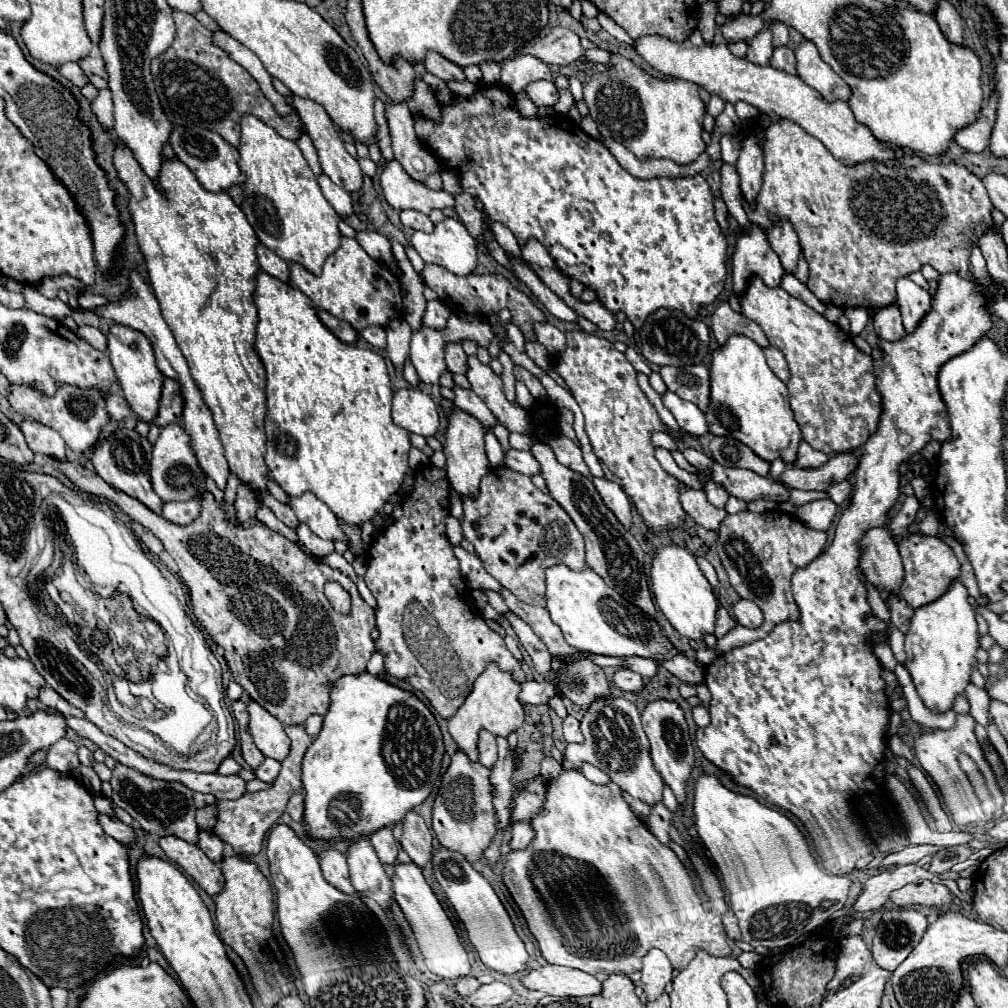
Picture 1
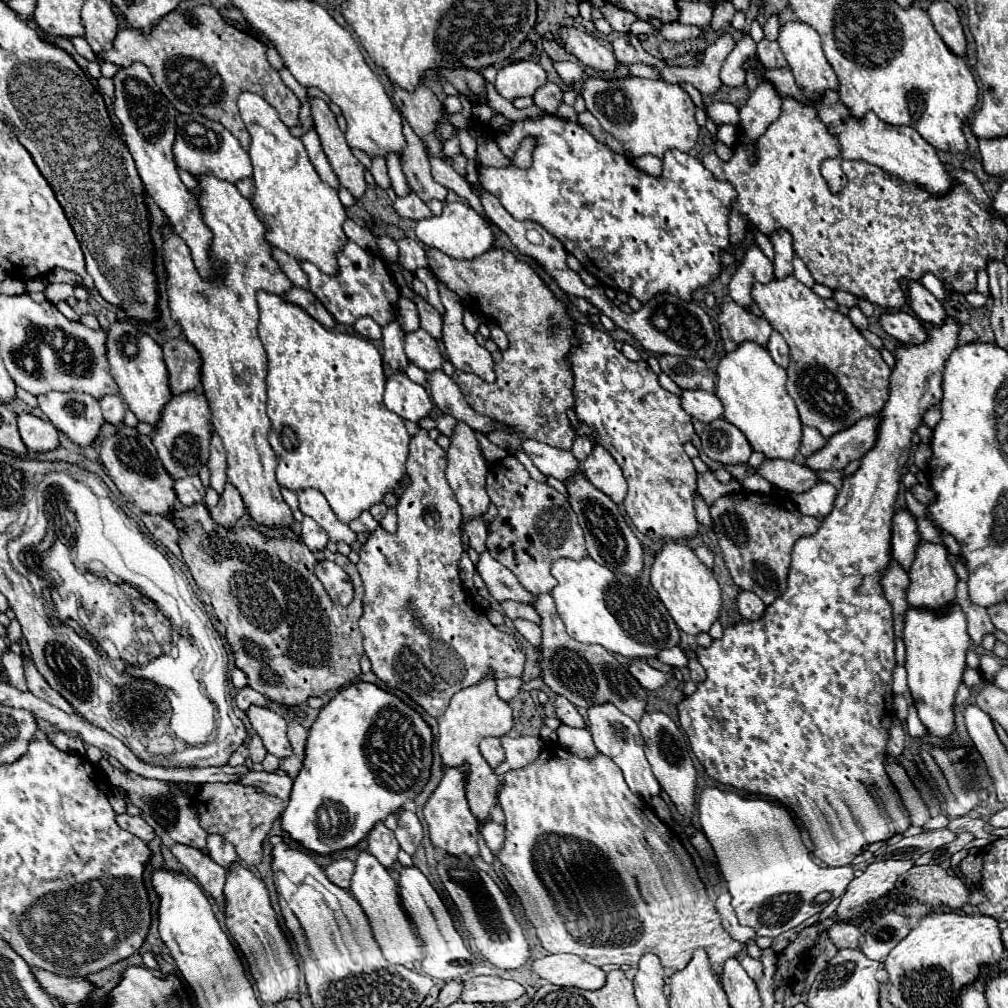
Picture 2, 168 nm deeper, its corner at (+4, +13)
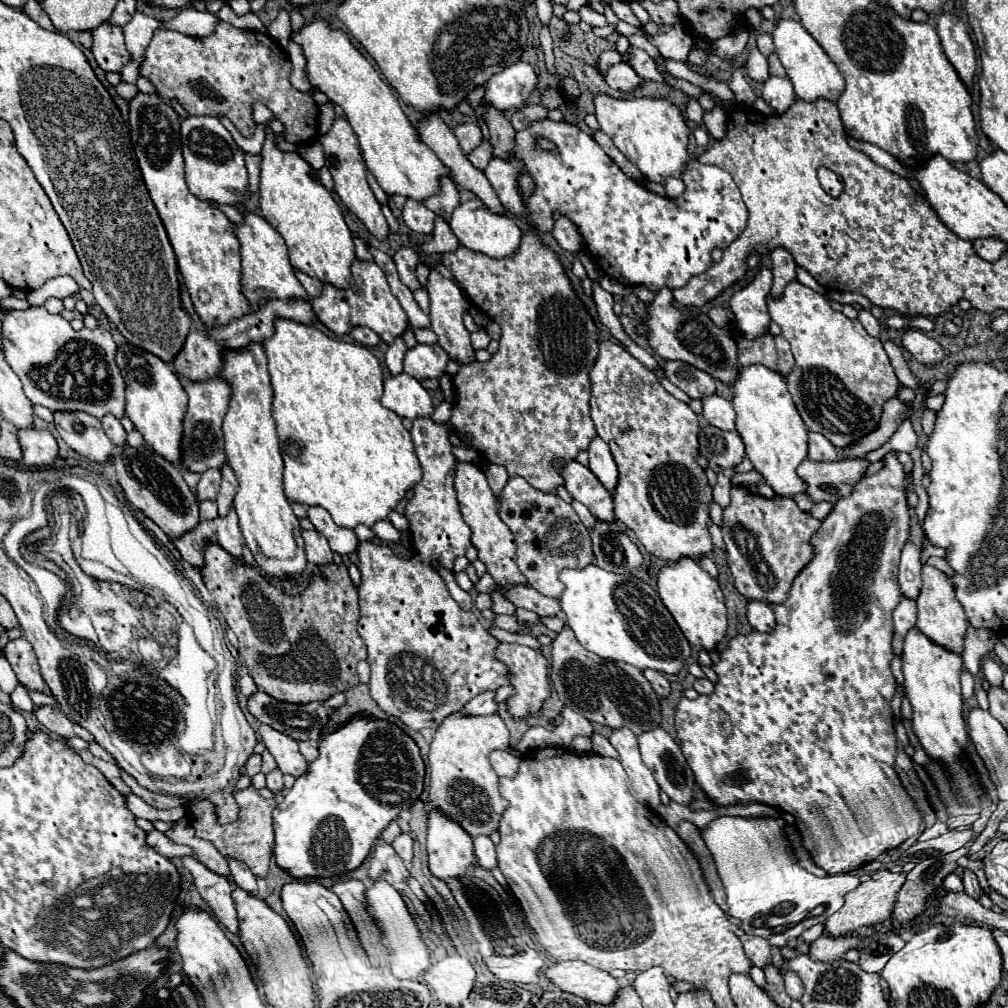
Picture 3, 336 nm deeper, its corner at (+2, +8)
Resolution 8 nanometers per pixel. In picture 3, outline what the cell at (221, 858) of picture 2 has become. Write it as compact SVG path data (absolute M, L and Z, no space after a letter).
M226 857L226 859L228 859L228 867L230 867L230 875L232 875L234 883L236 883L240 889L244 889L244 891L256 895L256 893L258 893L258 891L256 891L256 877L254 877L252 871L246 867L246 863L242 863L242 861L238 861L238 859L232 859L232 857Z

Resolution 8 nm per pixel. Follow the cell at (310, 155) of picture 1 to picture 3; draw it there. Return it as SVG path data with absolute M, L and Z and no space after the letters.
M286 10L280 11L275 21L267 28L267 33L278 41L279 45L285 49L292 33L290 14Z

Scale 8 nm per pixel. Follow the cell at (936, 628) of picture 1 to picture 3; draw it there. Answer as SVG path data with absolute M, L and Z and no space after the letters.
M912 627L904 639L902 651L902 667L904 667L904 693L912 705L912 727L932 759L938 759L948 765L952 773L954 789L958 791L964 803L976 803L984 795L984 789L978 784L977 777L964 763L958 763L958 755L962 751L960 745L968 743L966 721L962 715L962 693L960 693L960 673L962 673L962 655L954 653Z

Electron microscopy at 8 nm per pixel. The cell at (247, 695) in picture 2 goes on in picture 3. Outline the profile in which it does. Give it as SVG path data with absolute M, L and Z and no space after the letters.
M258 691L248 699L248 711L260 723L270 725L296 741L318 741L330 715L330 709L318 701L308 705L282 703L264 691Z

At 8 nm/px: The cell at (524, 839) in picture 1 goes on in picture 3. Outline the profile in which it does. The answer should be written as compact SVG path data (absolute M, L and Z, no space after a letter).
M480 835L474 839L474 853L482 867L494 869L496 867L496 845L488 835Z

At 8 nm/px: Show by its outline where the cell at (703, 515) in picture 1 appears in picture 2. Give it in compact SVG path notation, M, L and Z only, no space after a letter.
M696 496L696 500L694 500L694 506L696 506L696 518L698 518L698 522L702 524L702 526L712 526L712 518L710 518L710 510L708 510L708 506L706 506L706 502L702 500L702 496Z

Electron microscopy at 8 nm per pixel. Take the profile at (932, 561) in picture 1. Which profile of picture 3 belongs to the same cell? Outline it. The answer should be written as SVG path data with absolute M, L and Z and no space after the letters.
M922 565L922 591L916 599L916 605L918 605L918 623L916 623L916 627L926 637L930 637L934 643L938 643L938 645L942 645L950 651L962 653L962 649L964 649L962 643L964 643L964 633L966 633L968 621L966 621L966 613L964 613L962 605L958 603L958 599L954 595L954 587L948 581L944 571L940 571L932 565Z

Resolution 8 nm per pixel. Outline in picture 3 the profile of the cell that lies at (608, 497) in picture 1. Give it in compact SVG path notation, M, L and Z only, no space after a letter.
M594 437L588 447L588 455L590 455L590 471L612 493L614 487L618 485L618 465L614 463L608 445L600 437Z

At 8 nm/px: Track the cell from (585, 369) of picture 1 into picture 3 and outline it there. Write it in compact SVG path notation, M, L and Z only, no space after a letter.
M600 341L600 353L596 357L596 363L594 367L590 369L588 373L590 377L590 417L596 425L596 431L598 431L598 437L602 441L608 443L612 455L614 455L614 461L618 465L618 487L614 489L614 515L618 521L622 521L628 529L632 529L638 537L638 541L646 547L646 551L650 551L652 555L660 557L660 559L666 559L670 563L678 561L680 557L700 557L700 555L706 555L714 549L712 545L712 539L710 539L710 533L708 533L708 523L710 523L710 517L708 517L708 505L712 501L712 487L708 485L706 481L706 475L704 475L704 469L696 463L696 455L698 455L698 415L682 401L678 401L676 397L672 397L658 381L656 373L646 369L638 359L634 359L628 351L624 351L624 347L612 343L612 341Z

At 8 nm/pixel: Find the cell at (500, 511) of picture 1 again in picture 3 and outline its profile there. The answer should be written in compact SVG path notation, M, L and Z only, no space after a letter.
M510 477L506 487L500 493L500 519L508 525L516 539L516 561L522 571L522 575L528 579L528 585L534 587L538 593L546 597L560 597L562 595L562 583L558 579L558 573L566 567L576 567L582 569L592 563L592 541L588 535L588 529L582 525L580 517L572 509L570 503L562 501L556 493L544 493L534 489L524 477Z

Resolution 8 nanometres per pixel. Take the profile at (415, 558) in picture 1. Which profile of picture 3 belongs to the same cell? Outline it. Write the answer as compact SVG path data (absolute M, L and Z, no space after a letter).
M430 417L414 419L410 429L414 451L422 465L422 479L414 485L414 497L406 503L404 517L410 523L411 545L414 557L400 559L386 549L384 545L376 543L360 543L358 545L358 559L360 559L360 573L362 583L358 587L360 595L360 621L358 633L366 641L368 647L368 663L372 669L370 677L370 693L372 699L388 713L398 717L404 725L420 731L424 727L436 729L446 715L460 711L470 699L484 691L496 691L498 687L510 685L510 667L506 667L500 659L494 659L494 651L498 649L500 641L494 639L478 621L472 611L460 609L460 605L450 597L446 581L434 569L434 561L444 569L454 567L454 559L464 555L470 545L470 527L464 523L454 481L452 469L456 467L456 459L452 455L452 445L448 435L452 431L450 423L438 425Z

